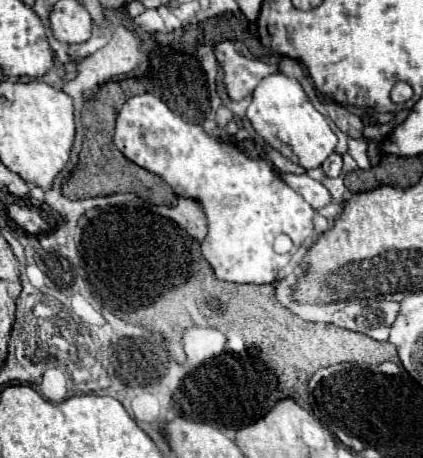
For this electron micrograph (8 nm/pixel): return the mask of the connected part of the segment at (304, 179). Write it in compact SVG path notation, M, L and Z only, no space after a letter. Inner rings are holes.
M280 173L280 177L282 177L282 181L288 183L296 193L300 193L314 209L320 209L320 207L328 205L330 199L332 199L330 193L328 193L328 189L326 189L322 183L310 179L308 175L288 175L288 173Z

